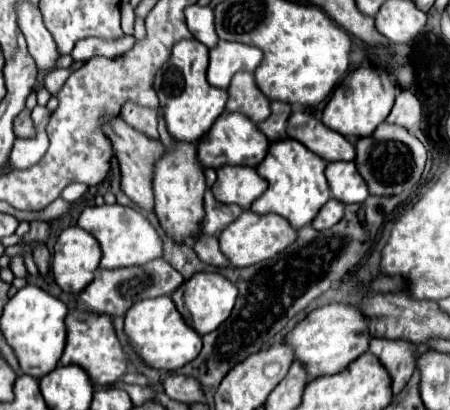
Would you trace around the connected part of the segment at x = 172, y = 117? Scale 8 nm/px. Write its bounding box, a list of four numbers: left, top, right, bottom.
[154,39,228,143]

